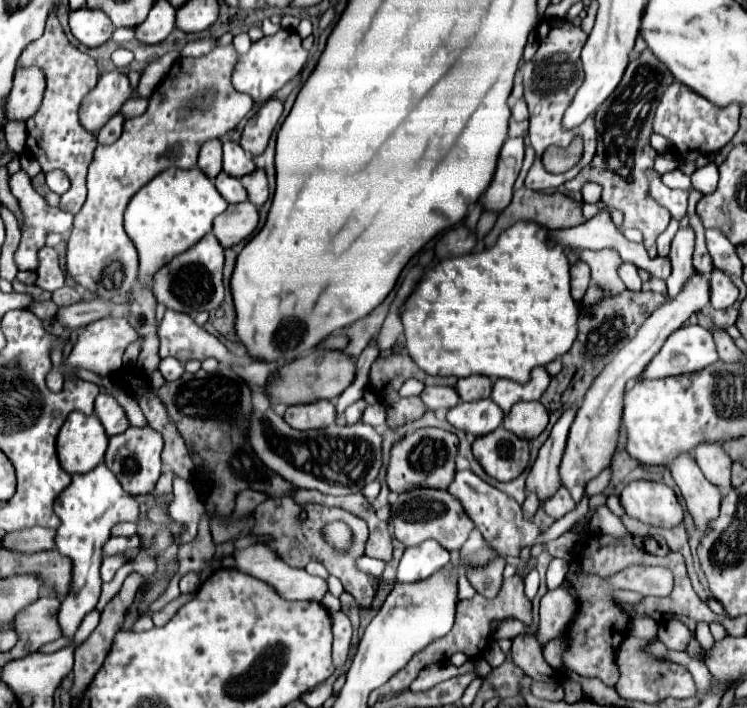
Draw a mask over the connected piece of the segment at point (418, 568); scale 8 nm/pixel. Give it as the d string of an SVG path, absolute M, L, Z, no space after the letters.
M427 539L419 545L407 547L403 559L399 563L397 579L401 583L413 583L431 577L443 565L449 563L449 551L441 547L437 541Z

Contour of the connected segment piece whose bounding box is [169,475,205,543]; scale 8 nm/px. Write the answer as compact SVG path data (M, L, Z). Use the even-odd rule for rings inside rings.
M173 475L173 501L169 505L169 513L173 521L185 525L185 533L179 537L181 543L189 543L197 537L197 525L205 507L199 501L193 485L179 475Z

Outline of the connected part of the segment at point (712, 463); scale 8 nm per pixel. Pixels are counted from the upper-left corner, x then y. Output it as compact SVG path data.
M713 443L713 445L699 445L693 451L693 457L699 465L699 469L703 471L703 475L717 485L719 489L731 489L731 463L729 455L725 455L725 451L721 449L721 443Z

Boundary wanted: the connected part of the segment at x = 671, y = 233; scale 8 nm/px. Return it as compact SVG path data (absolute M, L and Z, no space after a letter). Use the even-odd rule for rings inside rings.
M671 219L669 229L665 229L665 231L659 235L659 239L657 239L657 255L659 255L659 257L667 257L667 253L669 253L669 245L671 245L671 239L675 237L677 229L679 229L679 219Z

